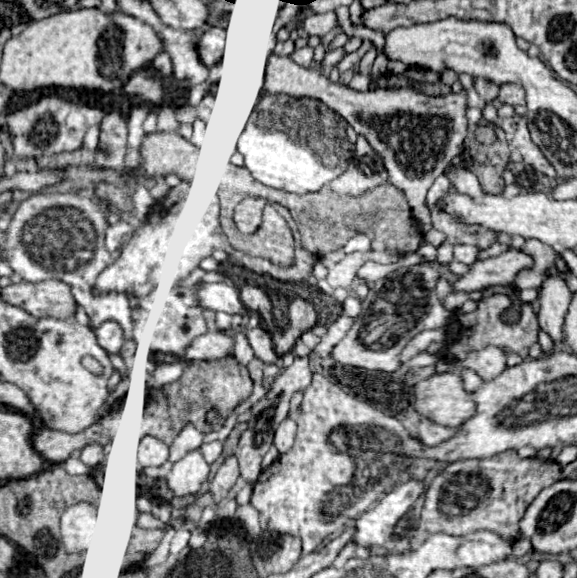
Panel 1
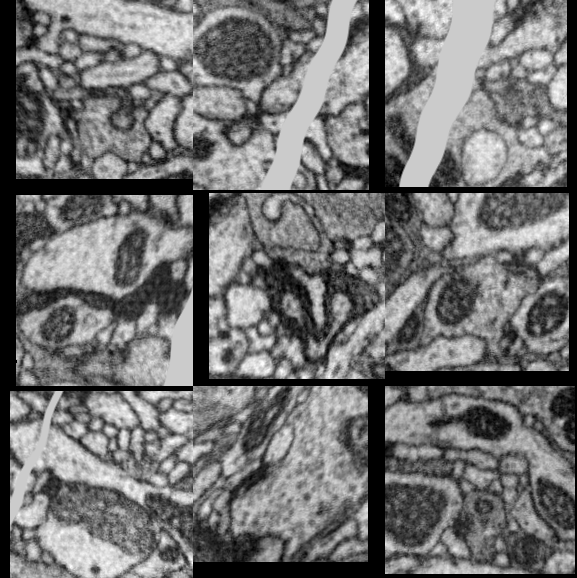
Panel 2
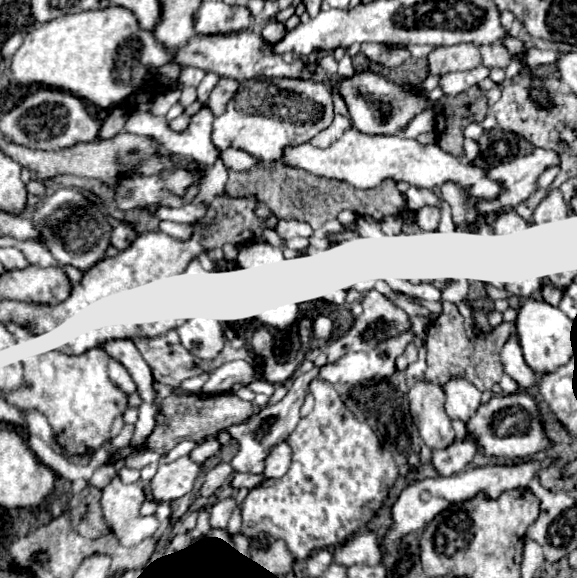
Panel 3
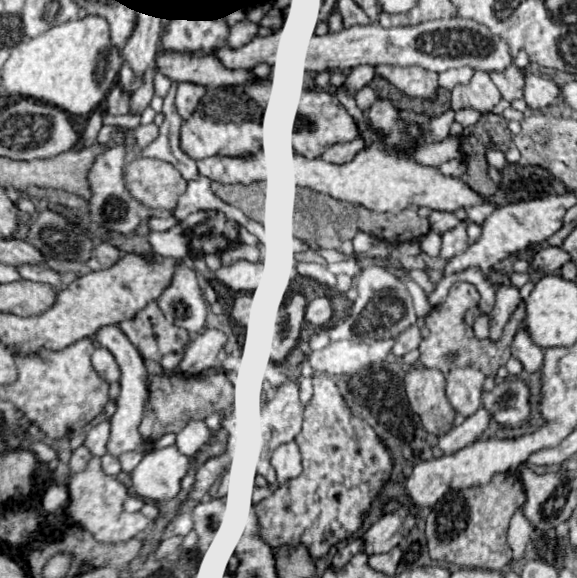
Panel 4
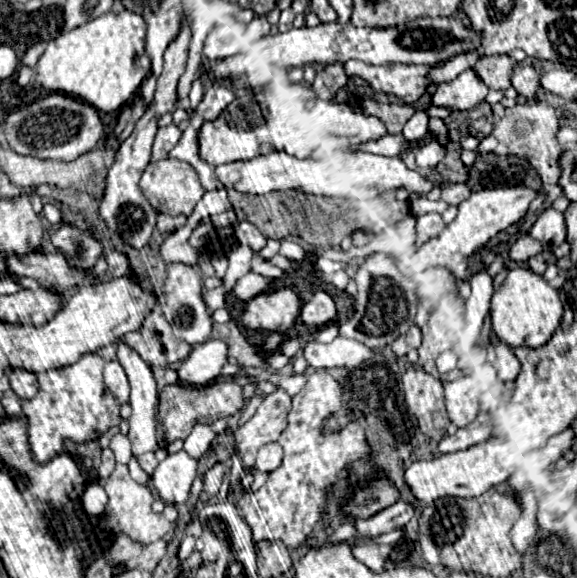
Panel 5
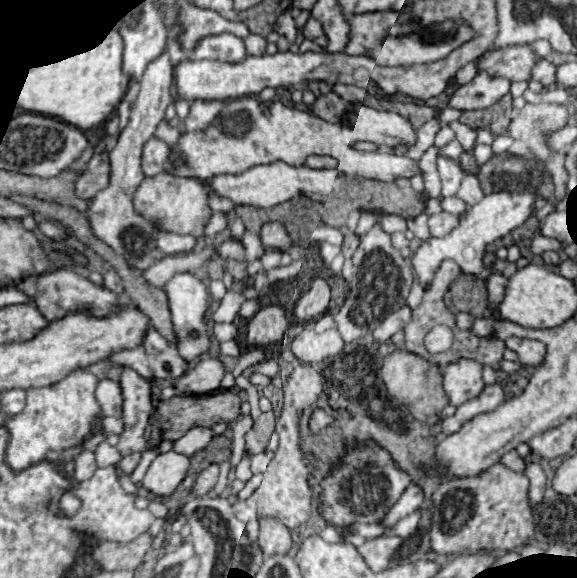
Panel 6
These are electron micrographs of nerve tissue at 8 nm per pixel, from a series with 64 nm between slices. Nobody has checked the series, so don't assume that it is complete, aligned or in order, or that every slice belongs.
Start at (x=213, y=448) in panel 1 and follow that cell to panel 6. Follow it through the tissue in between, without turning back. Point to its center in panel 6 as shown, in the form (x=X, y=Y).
(x=199, y=437)

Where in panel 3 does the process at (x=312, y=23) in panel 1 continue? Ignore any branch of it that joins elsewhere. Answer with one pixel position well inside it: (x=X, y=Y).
(x=314, y=1)

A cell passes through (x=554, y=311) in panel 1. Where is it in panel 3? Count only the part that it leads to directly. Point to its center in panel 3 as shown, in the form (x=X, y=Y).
(x=511, y=358)

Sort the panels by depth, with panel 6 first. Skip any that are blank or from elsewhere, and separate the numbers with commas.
6, 5, 4, 3, 2, 1

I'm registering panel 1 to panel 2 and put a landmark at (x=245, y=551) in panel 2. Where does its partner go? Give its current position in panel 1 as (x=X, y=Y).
(x=270, y=547)

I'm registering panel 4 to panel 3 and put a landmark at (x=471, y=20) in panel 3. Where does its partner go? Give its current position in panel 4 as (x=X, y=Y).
(x=486, y=50)

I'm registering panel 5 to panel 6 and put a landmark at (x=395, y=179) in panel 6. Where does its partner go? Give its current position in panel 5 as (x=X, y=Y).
(x=376, y=185)

